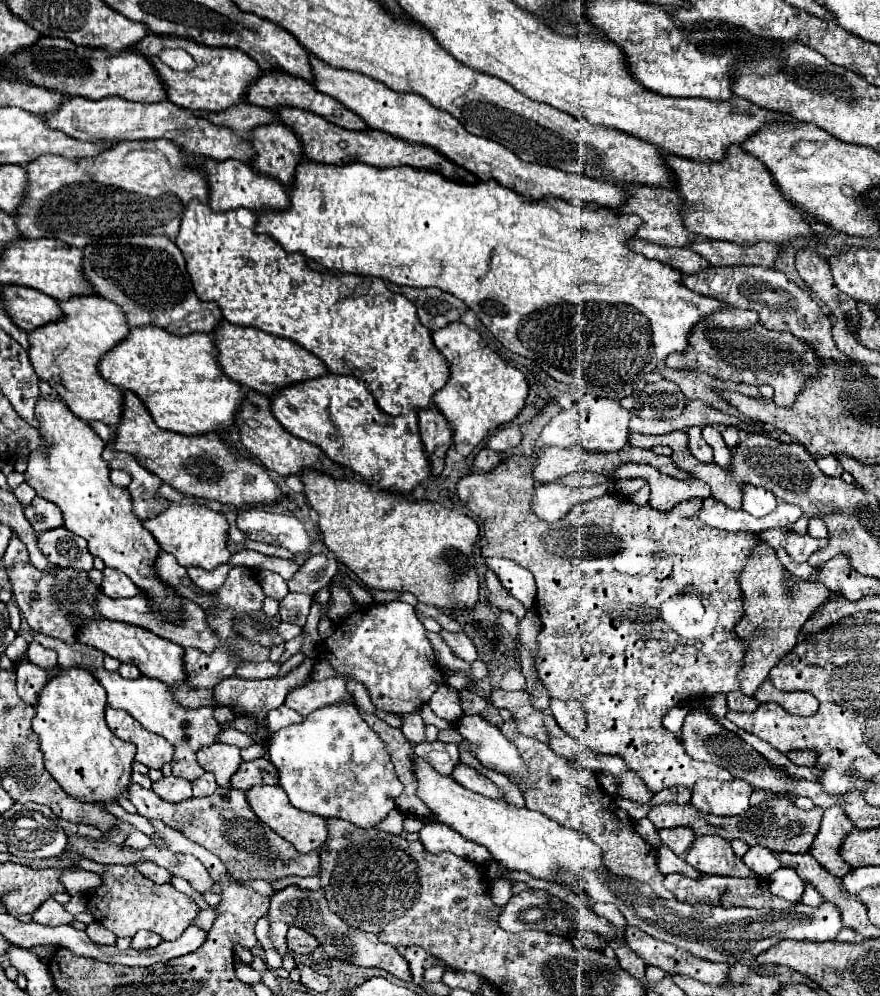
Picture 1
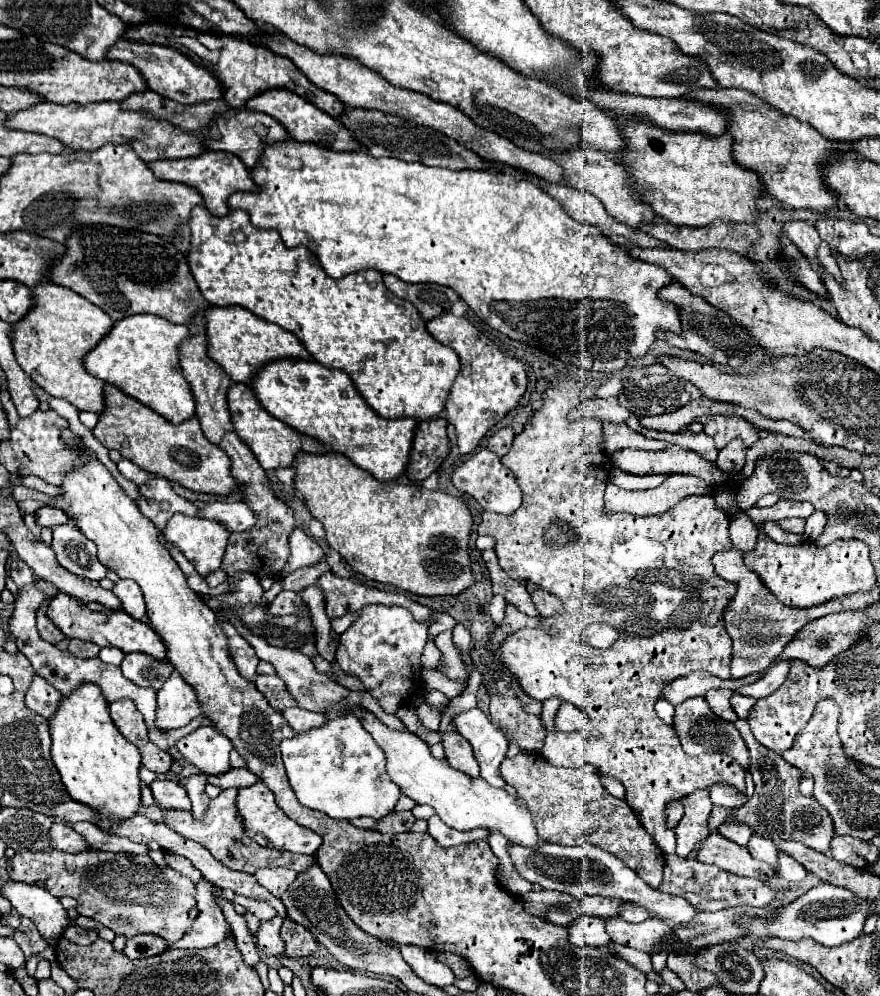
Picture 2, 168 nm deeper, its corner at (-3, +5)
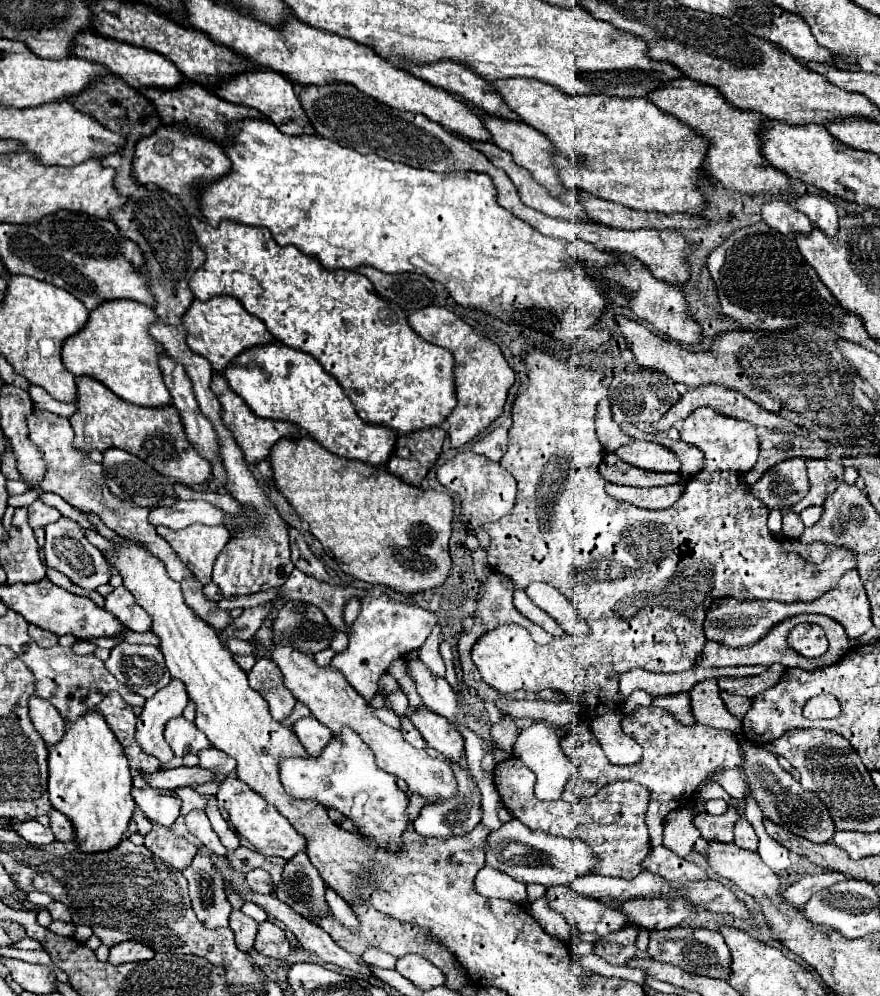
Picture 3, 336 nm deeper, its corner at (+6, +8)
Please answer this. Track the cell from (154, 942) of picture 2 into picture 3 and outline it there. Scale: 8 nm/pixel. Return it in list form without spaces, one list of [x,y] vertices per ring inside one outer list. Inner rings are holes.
[[[121,942],[109,952],[111,964],[127,964],[127,962],[139,962],[139,960],[151,960],[155,952],[149,946],[143,946],[139,942]]]

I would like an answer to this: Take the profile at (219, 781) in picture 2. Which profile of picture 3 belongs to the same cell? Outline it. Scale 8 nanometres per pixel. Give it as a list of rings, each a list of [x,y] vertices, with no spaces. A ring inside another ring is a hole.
[[[181,766],[181,768],[171,768],[171,770],[157,770],[157,772],[151,772],[151,774],[145,774],[145,780],[149,786],[153,788],[163,788],[163,790],[175,790],[179,786],[187,786],[187,784],[201,784],[201,782],[209,782],[213,778],[213,772],[209,770],[203,770],[199,766],[193,766],[193,768],[187,768],[187,766]]]

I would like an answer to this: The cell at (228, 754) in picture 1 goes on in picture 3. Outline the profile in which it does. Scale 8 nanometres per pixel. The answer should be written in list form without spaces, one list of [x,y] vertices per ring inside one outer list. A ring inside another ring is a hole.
[[[179,716],[175,720],[169,720],[163,736],[165,736],[165,740],[171,746],[175,756],[199,754],[201,750],[211,746],[207,736],[201,730],[197,730],[197,726],[189,720],[185,720],[183,716]]]

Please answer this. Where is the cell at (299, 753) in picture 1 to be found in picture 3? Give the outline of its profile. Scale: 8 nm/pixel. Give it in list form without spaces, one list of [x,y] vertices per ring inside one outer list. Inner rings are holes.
[[[343,728],[341,738],[333,738],[319,758],[281,760],[279,768],[281,782],[293,798],[315,800],[325,808],[333,806],[357,826],[369,846],[401,852],[403,832],[411,828],[411,820],[407,816],[409,798],[399,790],[395,776],[377,768],[375,756],[367,744],[351,732],[351,728]]]

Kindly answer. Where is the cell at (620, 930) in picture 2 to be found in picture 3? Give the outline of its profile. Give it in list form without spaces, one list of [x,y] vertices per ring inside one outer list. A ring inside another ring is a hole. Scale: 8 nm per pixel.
[[[569,886],[547,888],[547,904],[551,910],[561,914],[569,926],[581,932],[591,932],[595,936],[607,936],[609,932],[621,930],[625,926],[625,916],[617,910],[605,908],[589,896],[577,894]]]

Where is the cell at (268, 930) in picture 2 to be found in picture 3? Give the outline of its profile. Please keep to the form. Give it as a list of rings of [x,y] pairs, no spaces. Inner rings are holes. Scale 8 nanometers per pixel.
[[[233,909],[229,918],[229,928],[235,934],[237,948],[243,952],[249,952],[253,948],[253,942],[255,942],[257,922],[251,920],[249,916],[245,916],[240,909]]]

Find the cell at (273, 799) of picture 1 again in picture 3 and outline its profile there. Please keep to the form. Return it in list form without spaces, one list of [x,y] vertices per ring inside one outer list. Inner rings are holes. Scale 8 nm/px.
[[[239,778],[225,780],[219,786],[217,792],[217,806],[221,816],[233,824],[233,830],[237,832],[241,846],[261,852],[263,856],[281,856],[285,860],[293,858],[297,852],[305,850],[305,840],[303,836],[297,834],[297,830],[289,824],[287,818],[283,818],[275,806],[267,804],[257,792],[253,792],[247,784],[243,784]]]

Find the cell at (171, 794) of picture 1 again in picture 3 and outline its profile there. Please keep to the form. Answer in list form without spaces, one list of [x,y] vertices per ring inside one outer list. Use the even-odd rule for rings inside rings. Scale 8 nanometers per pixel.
[[[133,788],[131,796],[135,804],[141,808],[141,812],[155,824],[167,828],[179,818],[181,800],[171,792],[157,790],[157,788],[145,788],[145,790]]]

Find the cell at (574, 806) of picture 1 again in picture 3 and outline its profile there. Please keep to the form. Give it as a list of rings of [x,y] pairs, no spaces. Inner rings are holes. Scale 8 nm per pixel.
[[[509,758],[497,764],[493,780],[503,800],[503,806],[525,826],[529,826],[531,830],[543,830],[551,836],[577,838],[591,846],[597,858],[593,874],[633,880],[641,872],[639,864],[651,850],[645,824],[645,812],[651,792],[647,792],[643,784],[635,784],[631,780],[617,780],[603,786],[591,798],[581,798],[577,802],[567,800],[543,802],[537,800],[533,792],[535,774],[519,758]]]

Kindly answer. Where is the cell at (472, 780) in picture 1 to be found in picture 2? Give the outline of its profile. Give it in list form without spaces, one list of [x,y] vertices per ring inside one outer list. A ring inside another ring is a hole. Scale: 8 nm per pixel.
[[[454,731],[442,733],[442,745],[446,749],[446,761],[454,769],[460,769],[468,777],[480,777],[480,769],[472,755],[472,747],[468,747],[468,741],[460,733]]]

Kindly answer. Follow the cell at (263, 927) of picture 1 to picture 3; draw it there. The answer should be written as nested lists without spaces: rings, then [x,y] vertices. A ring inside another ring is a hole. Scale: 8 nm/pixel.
[[[245,902],[245,906],[241,908],[245,914],[249,914],[253,920],[257,922],[265,922],[267,920],[267,912],[263,912],[263,908],[259,908],[257,904],[251,904],[251,902]]]

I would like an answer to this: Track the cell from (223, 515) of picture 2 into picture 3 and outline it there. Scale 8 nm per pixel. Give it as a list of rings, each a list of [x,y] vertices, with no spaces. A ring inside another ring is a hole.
[[[177,500],[173,506],[151,508],[149,520],[153,526],[183,530],[191,524],[223,524],[225,512],[205,500]]]

